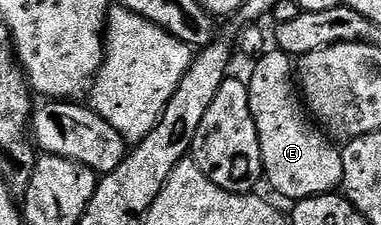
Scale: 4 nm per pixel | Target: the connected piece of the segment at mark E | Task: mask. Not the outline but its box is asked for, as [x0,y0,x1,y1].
[247,49,343,201]

